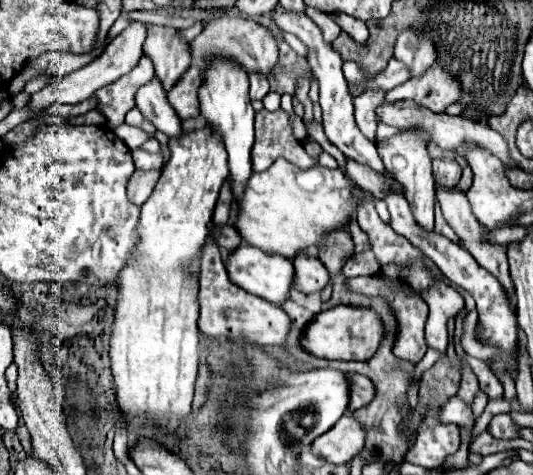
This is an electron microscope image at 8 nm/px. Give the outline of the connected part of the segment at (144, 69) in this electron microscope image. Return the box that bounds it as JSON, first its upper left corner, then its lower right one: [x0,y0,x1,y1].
[93,56,155,130]

